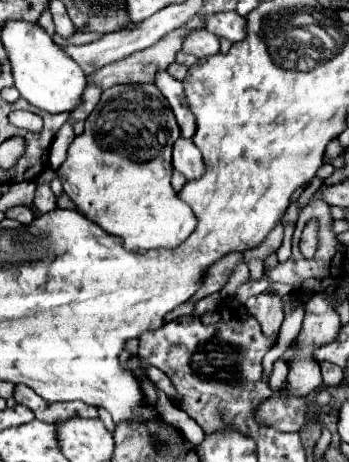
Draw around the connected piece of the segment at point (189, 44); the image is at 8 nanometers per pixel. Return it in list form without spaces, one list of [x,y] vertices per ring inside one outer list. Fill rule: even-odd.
[[[192,30],[190,34],[186,34],[186,40],[182,40],[182,52],[186,54],[194,54],[196,58],[204,58],[210,54],[216,54],[220,50],[220,42],[218,36],[214,36],[208,30]]]

